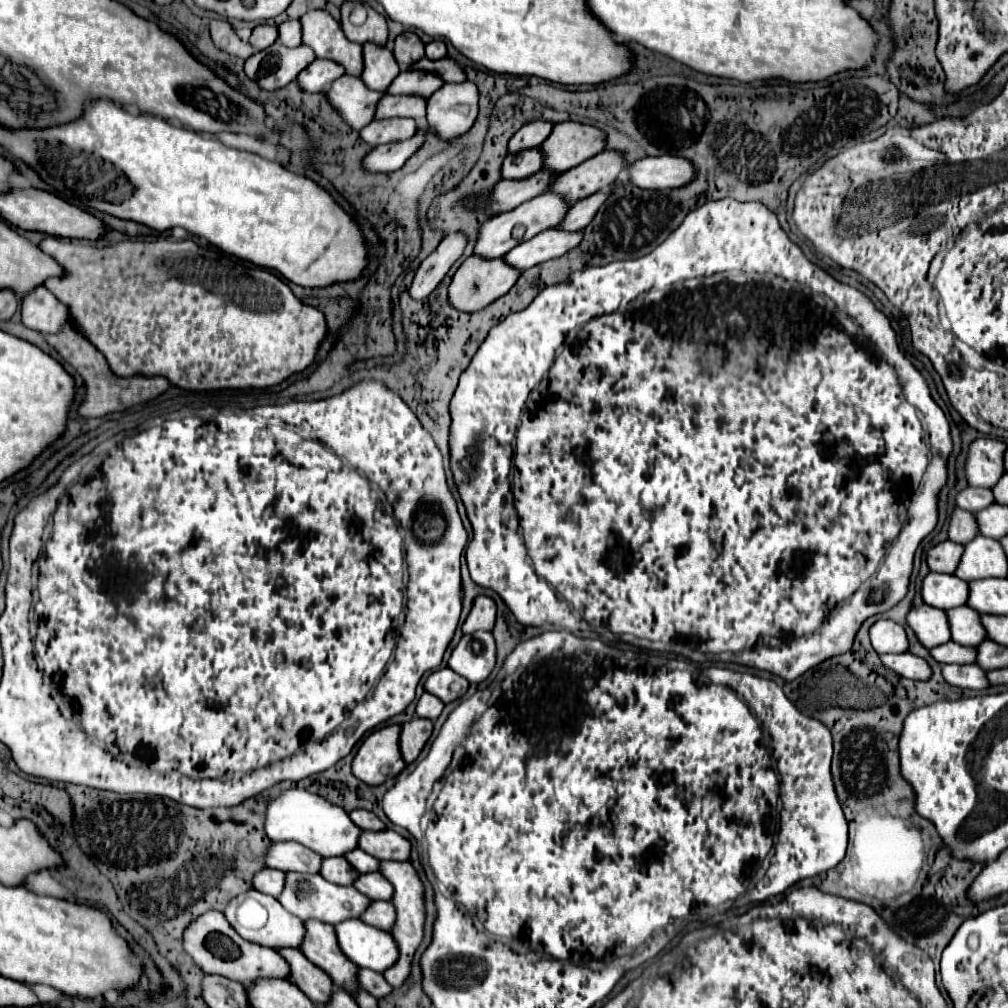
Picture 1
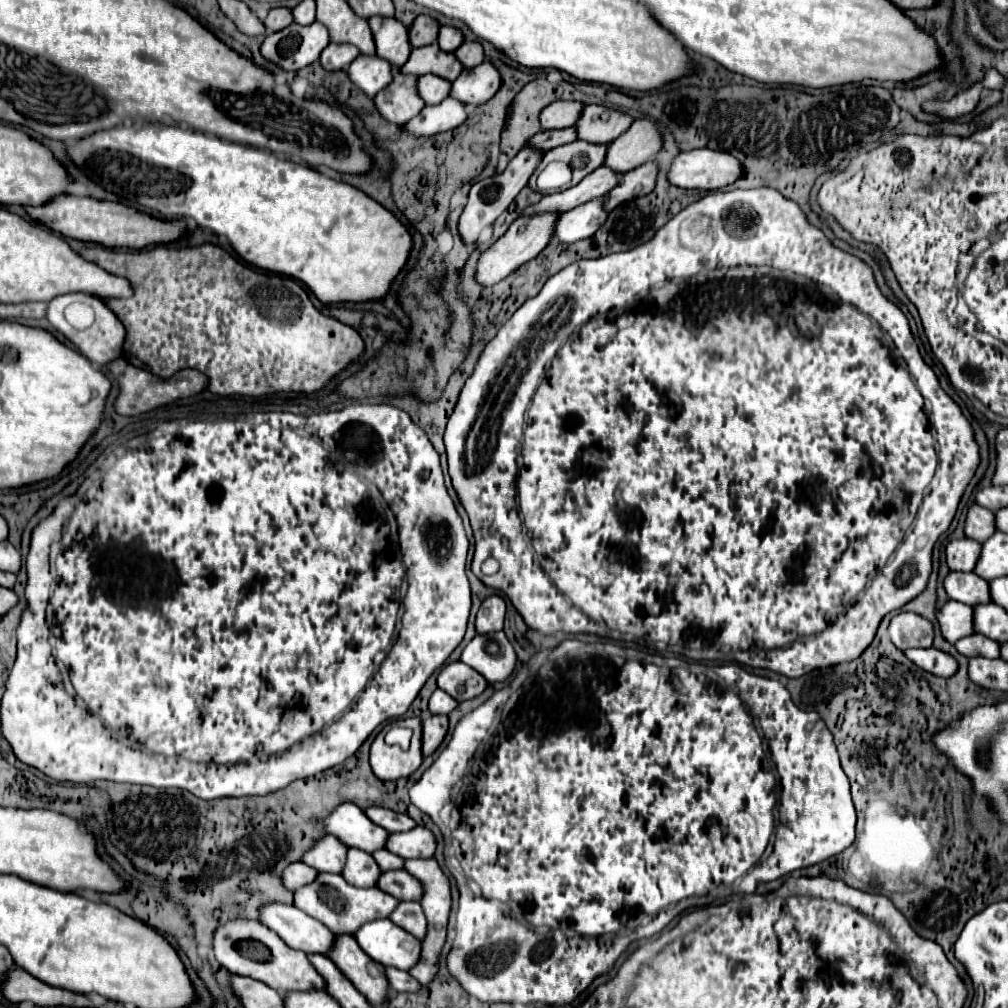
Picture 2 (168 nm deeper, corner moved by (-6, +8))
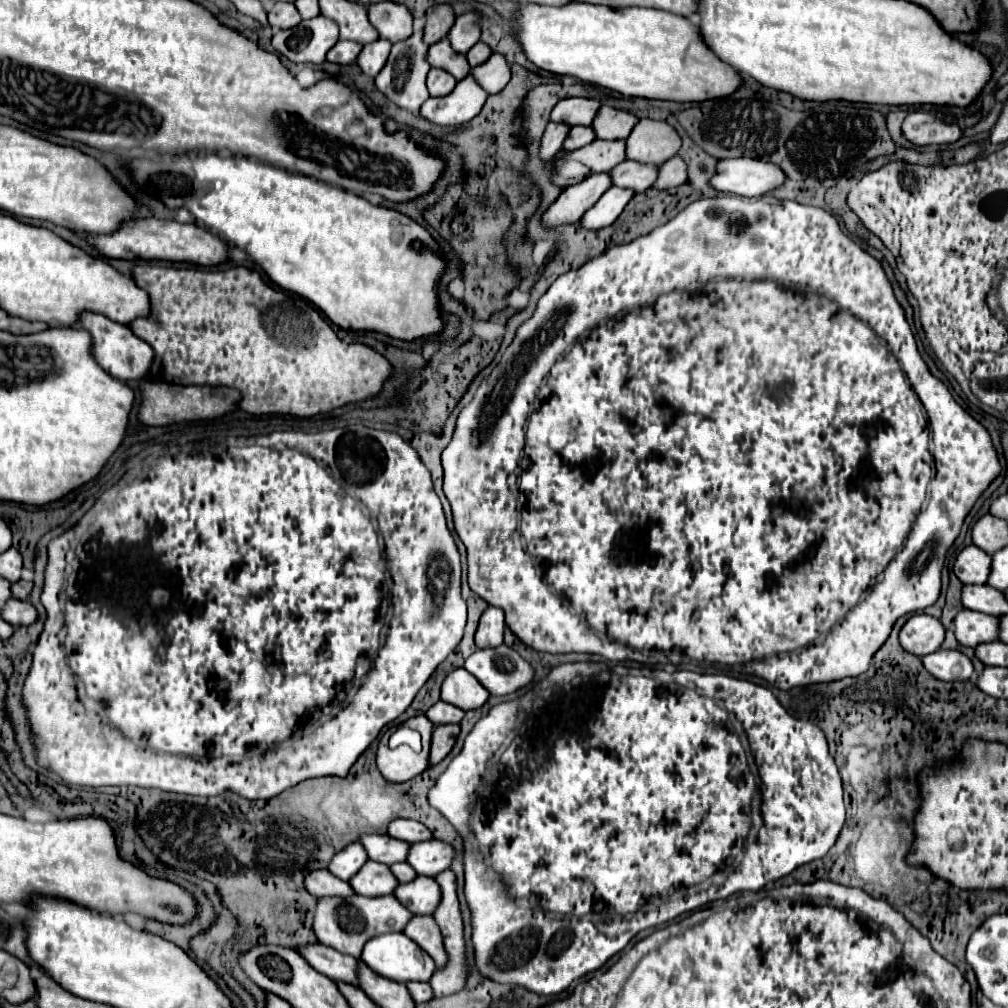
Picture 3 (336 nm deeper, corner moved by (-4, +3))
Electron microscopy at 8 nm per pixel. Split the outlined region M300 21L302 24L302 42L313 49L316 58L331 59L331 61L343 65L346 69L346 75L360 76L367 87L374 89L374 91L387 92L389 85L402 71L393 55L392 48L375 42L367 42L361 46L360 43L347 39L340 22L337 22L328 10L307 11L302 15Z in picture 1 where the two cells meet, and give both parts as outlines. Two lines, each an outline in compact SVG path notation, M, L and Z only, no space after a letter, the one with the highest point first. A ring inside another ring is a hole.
M315 9L307 11L302 15L302 42L313 49L316 58L331 59L335 63L343 65L346 69L346 75L361 76L364 69L364 58L362 46L345 37L340 22L332 17L328 10Z
M367 42L362 45L364 58L363 82L374 91L387 92L387 88L402 71L393 55L392 48Z

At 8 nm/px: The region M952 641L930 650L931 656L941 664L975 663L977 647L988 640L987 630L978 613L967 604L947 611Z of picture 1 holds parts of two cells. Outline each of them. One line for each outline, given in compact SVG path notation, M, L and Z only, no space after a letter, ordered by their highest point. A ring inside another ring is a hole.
M967 604L947 611L954 643L967 647L978 647L988 640L987 630L981 621L982 613L978 613Z
M949 641L944 645L938 645L930 650L931 656L941 664L970 664L975 663L977 647L967 647Z

